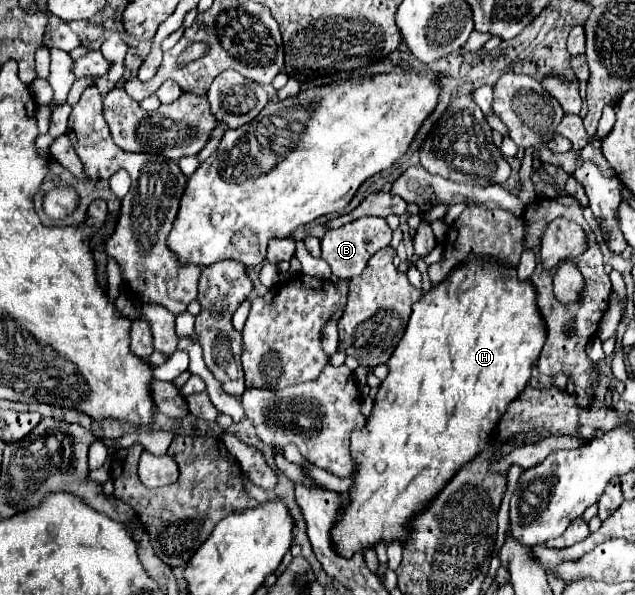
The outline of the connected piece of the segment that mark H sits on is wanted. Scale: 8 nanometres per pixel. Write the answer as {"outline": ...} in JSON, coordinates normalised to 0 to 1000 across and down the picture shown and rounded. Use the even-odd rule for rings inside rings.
{"outline":[[[742,432],[742,439],[735,445],[717,452],[704,466],[704,472],[698,472],[698,479],[691,479],[691,482],[685,479],[676,492],[669,492],[666,503],[650,513],[647,539],[644,539],[644,546],[638,553],[638,563],[628,573],[625,587],[619,590],[616,603],[609,610],[613,630],[597,647],[591,681],[587,681],[587,691],[584,691],[575,718],[556,721],[556,728],[553,728],[553,768],[559,775],[559,795],[556,795],[556,815],[550,818],[550,839],[546,839],[550,845],[540,852],[534,872],[521,886],[521,913],[524,913],[528,929],[550,939],[559,929],[572,929],[575,923],[584,923],[600,909],[609,913],[609,916],[619,913],[619,909],[631,909],[638,916],[641,906],[644,906],[644,879],[647,879],[647,872],[657,862],[663,862],[685,839],[685,832],[698,822],[698,815],[704,815],[704,808],[710,808],[710,802],[732,778],[748,771],[764,755],[767,741],[780,731],[783,711],[795,697],[802,677],[811,674],[820,664],[820,657],[827,654],[827,647],[830,647],[830,640],[836,634],[843,600],[849,600],[852,583],[855,583],[855,539],[849,539],[849,519],[843,519],[843,489],[836,486],[836,479],[830,479],[830,472],[820,476],[814,469],[811,452],[802,452],[802,449],[786,452],[786,445],[773,445],[773,435],[757,439],[757,435]]]}

